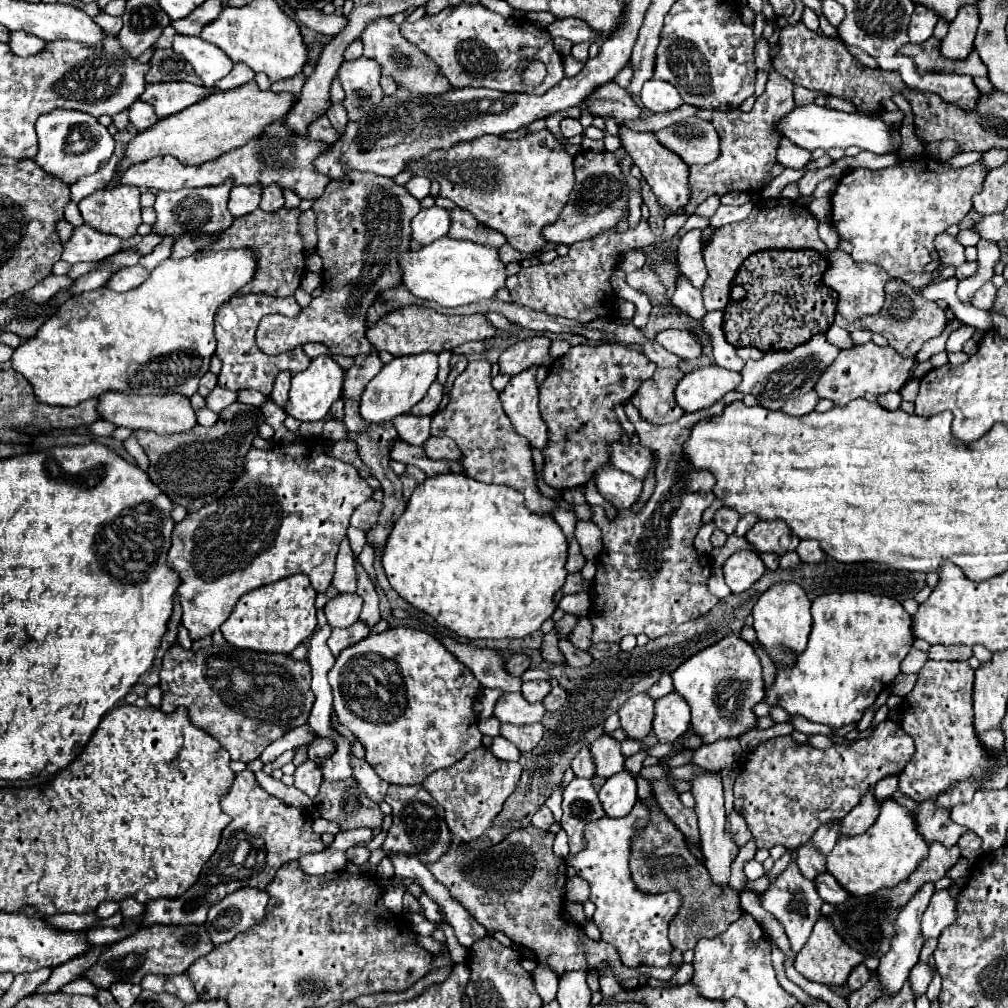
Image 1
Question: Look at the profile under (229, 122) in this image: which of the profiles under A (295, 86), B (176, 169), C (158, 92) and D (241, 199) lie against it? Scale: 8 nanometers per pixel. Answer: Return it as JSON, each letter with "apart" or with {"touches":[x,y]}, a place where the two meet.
{"A":{"touches":[283,91]},"B":{"touches":[205,161]},"C":{"touches":[188,106]},"D":"apart"}

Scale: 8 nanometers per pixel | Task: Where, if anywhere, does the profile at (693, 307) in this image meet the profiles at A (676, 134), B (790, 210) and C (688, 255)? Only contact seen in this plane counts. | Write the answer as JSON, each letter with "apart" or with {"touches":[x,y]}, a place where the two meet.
{"A":"apart","B":{"touches":[702,301]},"C":{"touches":[689,280]}}

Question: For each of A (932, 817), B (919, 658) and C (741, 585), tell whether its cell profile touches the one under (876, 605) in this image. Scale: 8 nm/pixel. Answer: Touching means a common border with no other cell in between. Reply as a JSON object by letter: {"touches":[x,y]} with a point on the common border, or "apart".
{"A":"apart","B":{"touches":[902,660]},"C":"apart"}

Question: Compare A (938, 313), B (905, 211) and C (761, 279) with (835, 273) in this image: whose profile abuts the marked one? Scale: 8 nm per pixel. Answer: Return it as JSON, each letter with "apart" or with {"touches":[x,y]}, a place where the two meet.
{"A":{"touches":[881,307]},"B":{"touches":[871,263]},"C":{"touches":[827,285]}}

